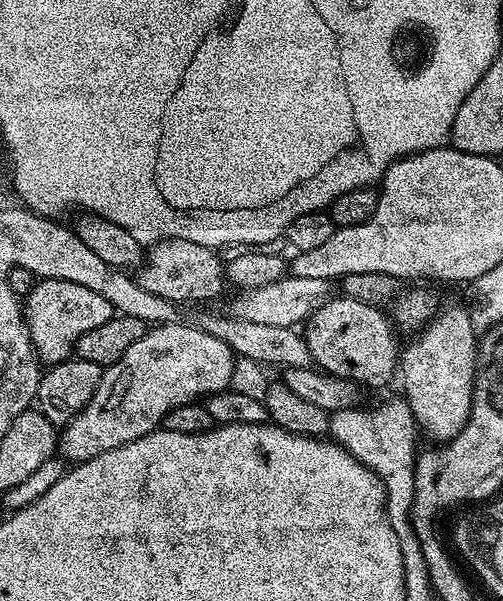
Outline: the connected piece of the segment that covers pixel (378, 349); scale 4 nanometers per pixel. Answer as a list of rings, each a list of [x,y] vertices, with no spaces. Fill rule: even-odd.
[[[343,294],[327,300],[306,321],[306,339],[313,361],[331,376],[341,376],[362,386],[382,387],[391,378],[392,371],[397,371],[398,348],[396,352],[393,321],[380,312],[383,311],[375,304],[351,300]]]

